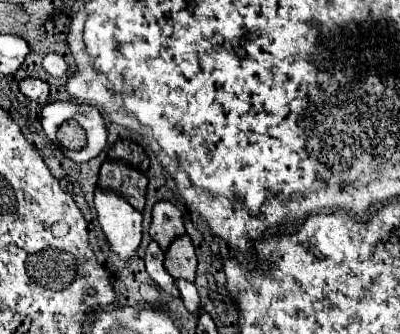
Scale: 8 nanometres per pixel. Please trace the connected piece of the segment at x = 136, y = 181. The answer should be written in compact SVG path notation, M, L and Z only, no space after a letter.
M105 161L99 171L99 187L107 191L115 191L137 211L143 211L145 207L147 177L125 163Z

